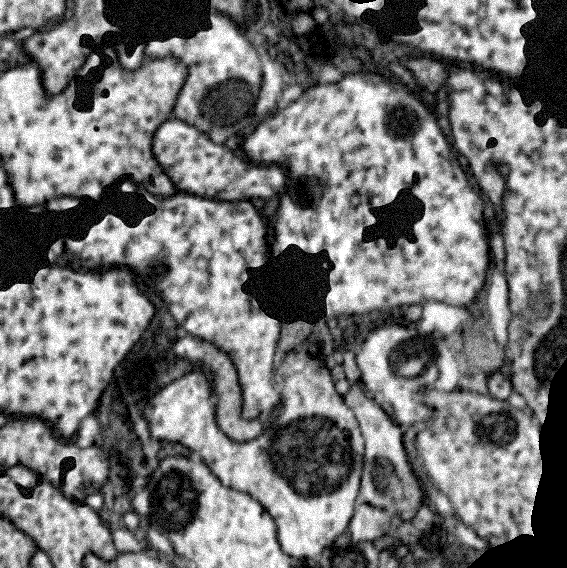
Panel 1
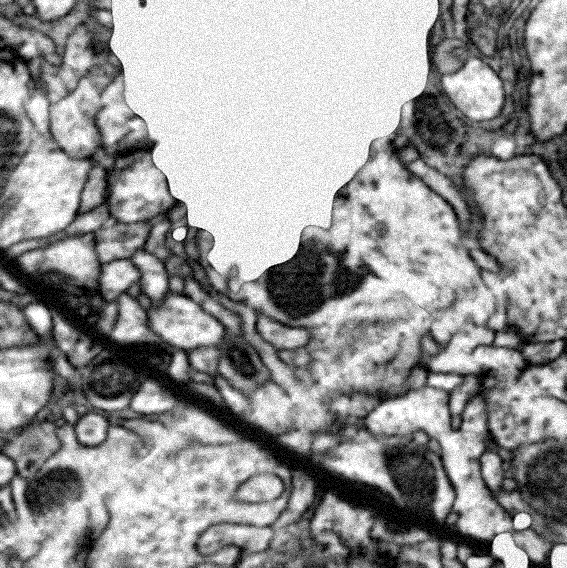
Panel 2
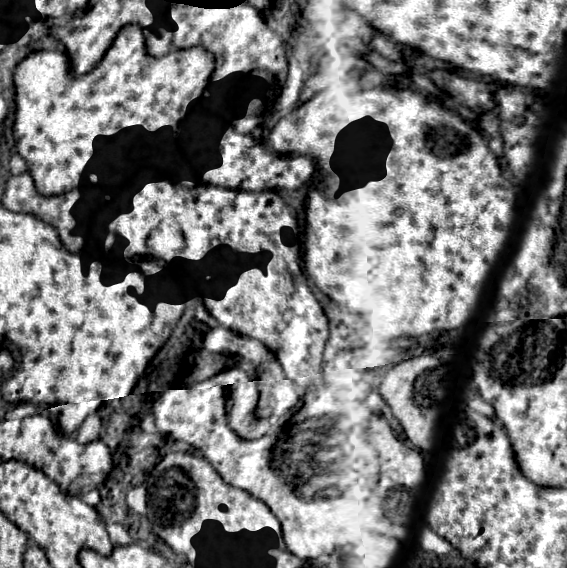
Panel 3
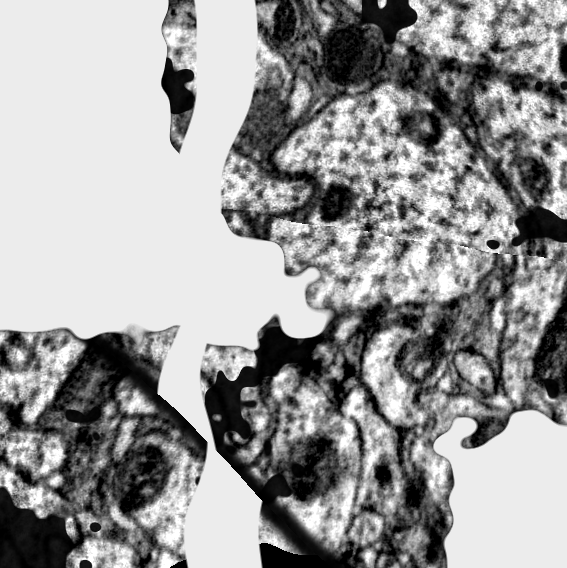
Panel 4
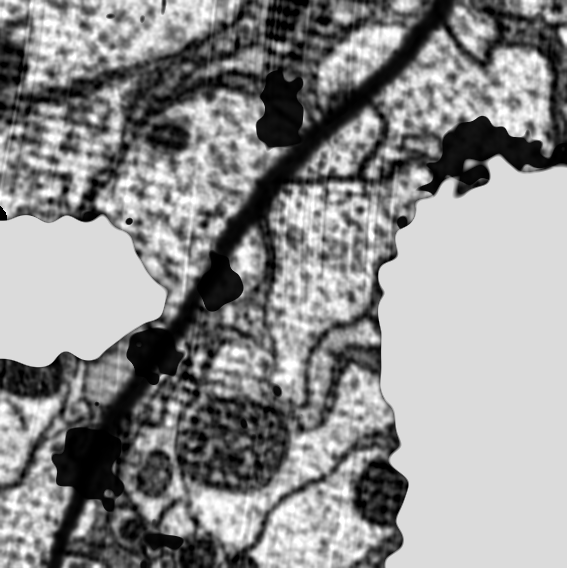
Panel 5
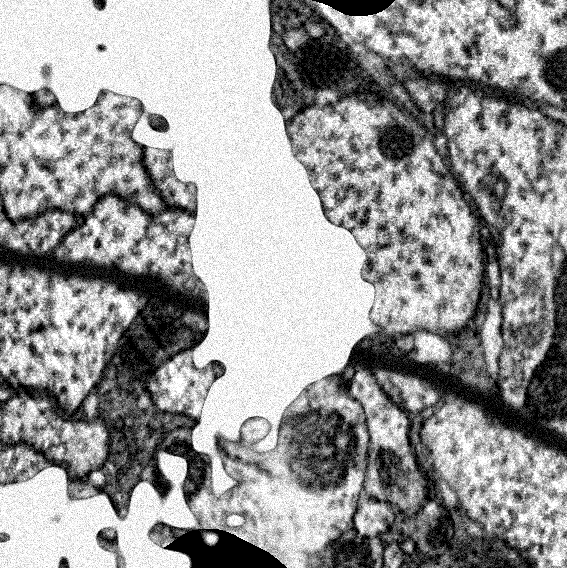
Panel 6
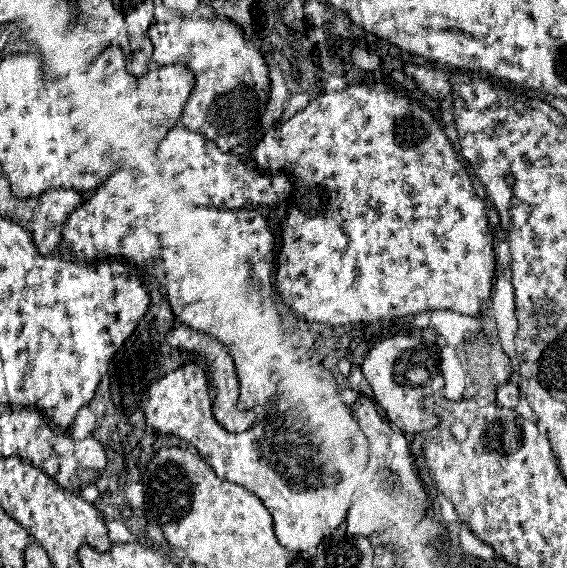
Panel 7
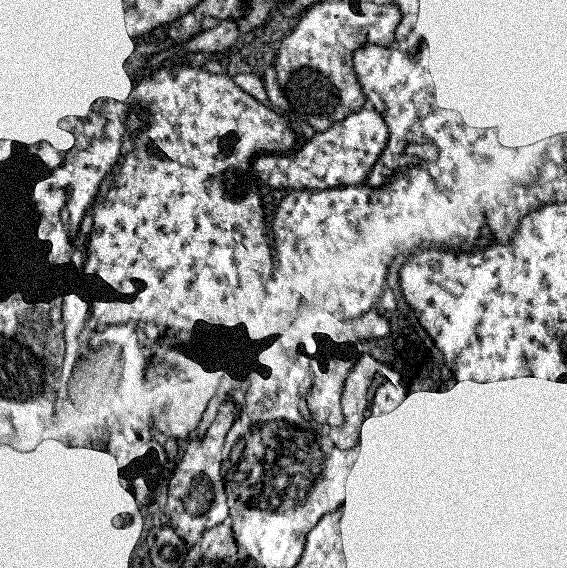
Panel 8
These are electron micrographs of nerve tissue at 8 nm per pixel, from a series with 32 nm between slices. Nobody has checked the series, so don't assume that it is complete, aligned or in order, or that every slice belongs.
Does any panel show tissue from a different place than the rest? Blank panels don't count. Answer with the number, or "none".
2

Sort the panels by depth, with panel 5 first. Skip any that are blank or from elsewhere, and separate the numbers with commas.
5, 8, 3, 7, 1, 6, 4

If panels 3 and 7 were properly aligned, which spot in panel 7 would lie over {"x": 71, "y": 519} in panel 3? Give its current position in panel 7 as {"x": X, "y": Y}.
{"x": 71, "y": 515}

